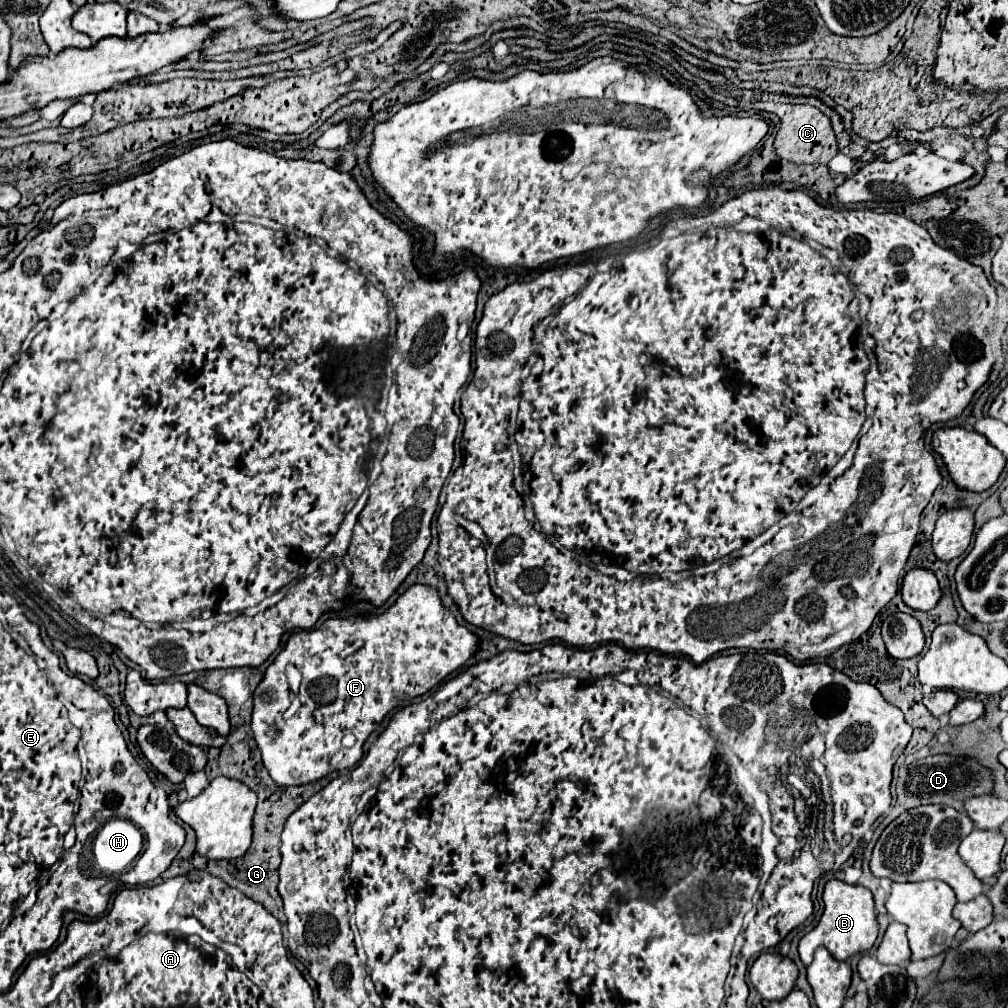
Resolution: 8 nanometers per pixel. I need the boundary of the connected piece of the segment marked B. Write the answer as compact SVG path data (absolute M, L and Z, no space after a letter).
M831 880L825 886L823 902L825 902L825 912L819 924L809 934L805 934L799 942L799 958L805 966L811 964L817 946L825 946L837 960L847 960L853 954L867 952L875 944L879 924L877 924L875 900L871 890L867 890L865 886L851 886L841 880Z

